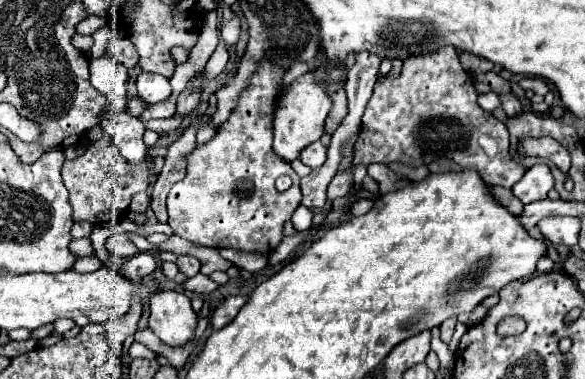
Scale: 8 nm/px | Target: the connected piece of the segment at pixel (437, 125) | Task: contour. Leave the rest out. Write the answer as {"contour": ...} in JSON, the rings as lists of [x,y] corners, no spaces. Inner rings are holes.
{"contour":[[[441,47],[427,55],[411,55],[403,61],[401,75],[395,79],[379,79],[375,83],[375,91],[367,103],[361,135],[355,145],[355,165],[371,165],[391,161],[401,161],[413,167],[429,165],[437,157],[449,157],[459,167],[475,167],[485,183],[499,185],[511,189],[527,171],[521,163],[515,163],[509,153],[509,131],[497,121],[491,113],[483,111],[475,101],[475,85],[469,73],[459,63],[459,57],[453,47]]]}

